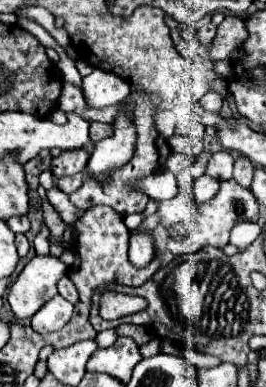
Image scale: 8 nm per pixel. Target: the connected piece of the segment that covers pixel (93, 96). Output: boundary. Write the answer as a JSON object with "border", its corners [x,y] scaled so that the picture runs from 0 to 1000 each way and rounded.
{"border":[[[353,176],[338,196],[308,202],[308,217],[320,264],[357,282],[436,271],[489,238],[489,212],[376,176]]]}

